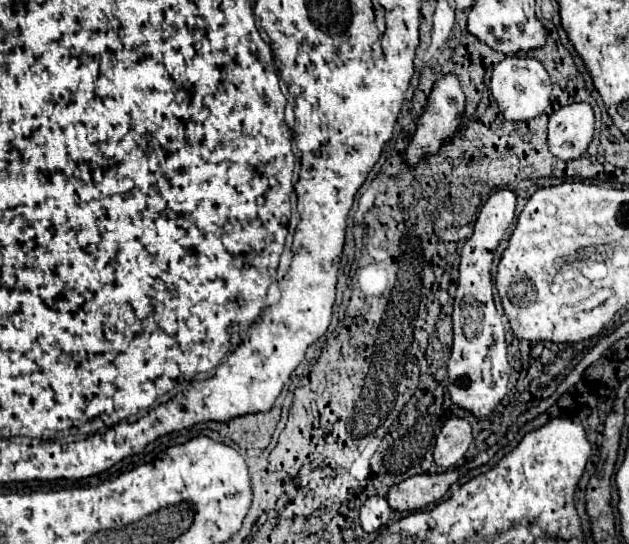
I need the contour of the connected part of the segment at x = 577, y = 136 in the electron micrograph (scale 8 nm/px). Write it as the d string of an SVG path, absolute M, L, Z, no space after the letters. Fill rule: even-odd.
M589 103L561 107L549 117L549 151L559 159L577 159L593 139L593 109Z

